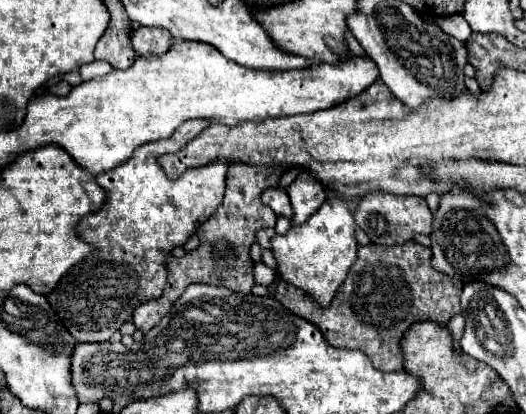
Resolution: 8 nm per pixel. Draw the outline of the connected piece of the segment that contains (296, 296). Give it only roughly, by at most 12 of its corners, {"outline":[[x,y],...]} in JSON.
{"outline":[[416,241],[358,247],[328,307],[276,283],[274,297],[334,347],[404,365],[412,323],[460,313],[460,279]]}

